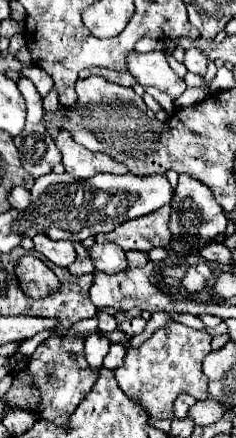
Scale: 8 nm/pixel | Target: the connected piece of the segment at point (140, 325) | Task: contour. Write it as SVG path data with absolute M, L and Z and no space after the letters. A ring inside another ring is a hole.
M138 316L138 318L132 318L132 320L124 322L120 328L122 328L126 334L130 334L130 336L136 336L136 334L142 334L144 326L146 326L146 320Z

